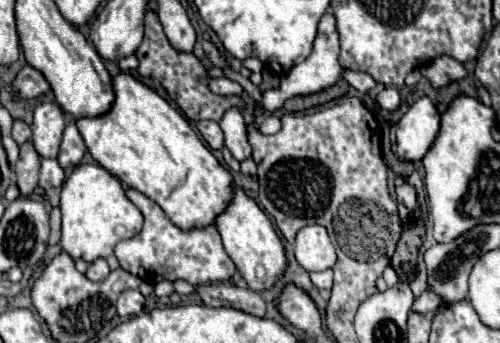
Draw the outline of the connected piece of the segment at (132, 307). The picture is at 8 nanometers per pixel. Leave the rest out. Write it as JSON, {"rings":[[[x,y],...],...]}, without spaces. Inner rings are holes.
{"rings":[[[124,290],[118,298],[118,316],[122,320],[142,314],[144,308],[144,296],[138,290]]]}

